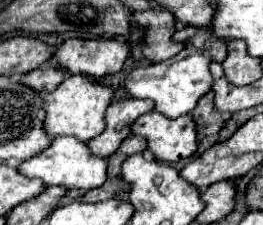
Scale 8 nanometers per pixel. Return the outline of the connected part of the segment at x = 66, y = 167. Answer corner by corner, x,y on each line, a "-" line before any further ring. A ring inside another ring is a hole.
56,137
56,139
52,139
48,149
18,163
18,171
22,175
26,175
30,179
32,177
42,179
46,187
60,185
60,187
66,187
68,191
72,191
72,189
88,191
88,189
100,187
100,183
104,183
104,175
106,175
104,167
106,167
106,159
92,157
86,143
80,143
76,137

